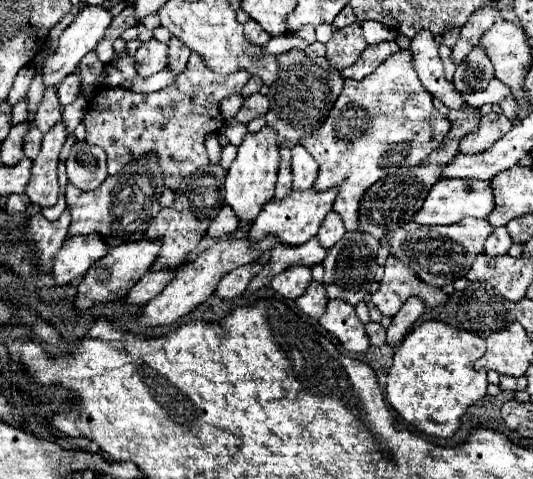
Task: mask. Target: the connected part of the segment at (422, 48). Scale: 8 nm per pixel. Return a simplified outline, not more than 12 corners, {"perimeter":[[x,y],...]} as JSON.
{"perimeter":[[430,32],[412,38],[414,70],[446,108],[468,112],[468,102],[444,76]]}

